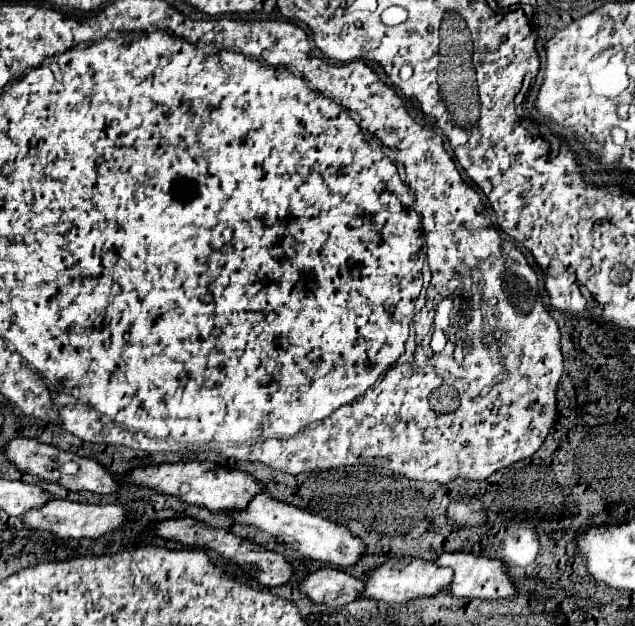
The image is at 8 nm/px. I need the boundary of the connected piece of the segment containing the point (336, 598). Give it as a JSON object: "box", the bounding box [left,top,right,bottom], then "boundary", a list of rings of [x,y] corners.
{"box":[300,567,364,609],"boundary":[[[326,567],[306,575],[306,579],[300,583],[300,591],[306,593],[314,603],[336,609],[358,599],[364,591],[364,581],[342,569]]]}

